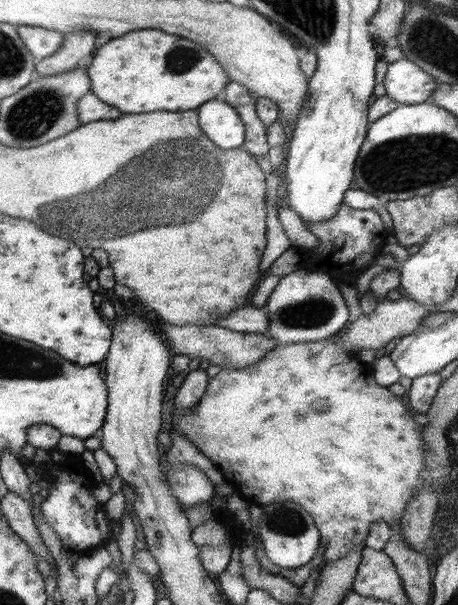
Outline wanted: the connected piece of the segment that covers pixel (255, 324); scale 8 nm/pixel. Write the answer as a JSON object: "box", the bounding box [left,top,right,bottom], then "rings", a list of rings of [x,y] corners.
{"box":[215,304,268,334],"rings":[[[246,304],[244,307],[237,308],[229,312],[225,317],[218,319],[215,324],[229,328],[234,332],[266,334],[268,320],[264,308],[256,308]]]}

